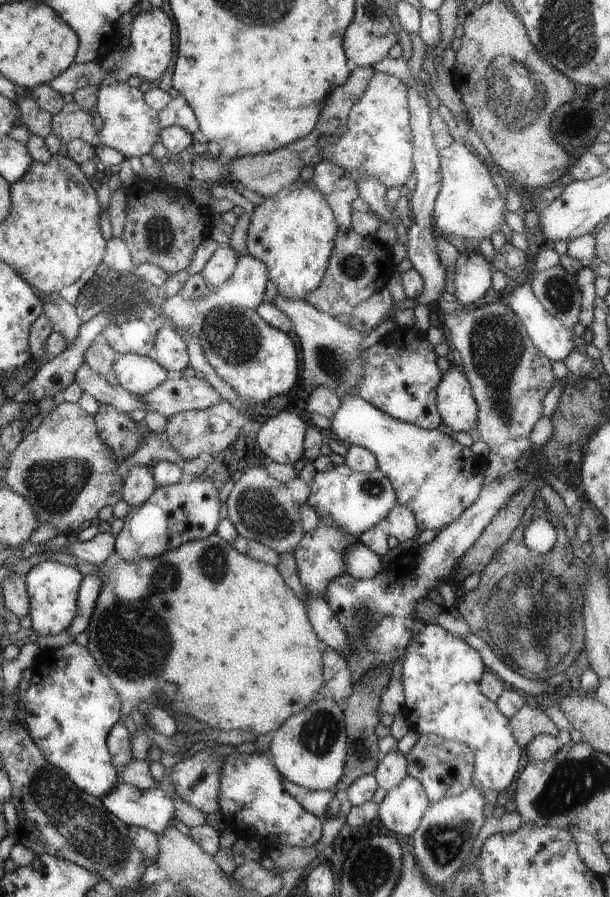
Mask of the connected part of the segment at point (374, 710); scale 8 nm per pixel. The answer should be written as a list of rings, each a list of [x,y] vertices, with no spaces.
[[[392,667],[386,669],[375,668],[371,673],[362,676],[362,679],[354,684],[353,693],[346,700],[347,706],[343,713],[345,714],[347,726],[347,759],[342,778],[333,788],[335,796],[342,797],[356,779],[372,773],[382,757],[382,753],[378,749],[379,738],[374,730],[380,721],[380,697],[387,688],[391,670]]]

